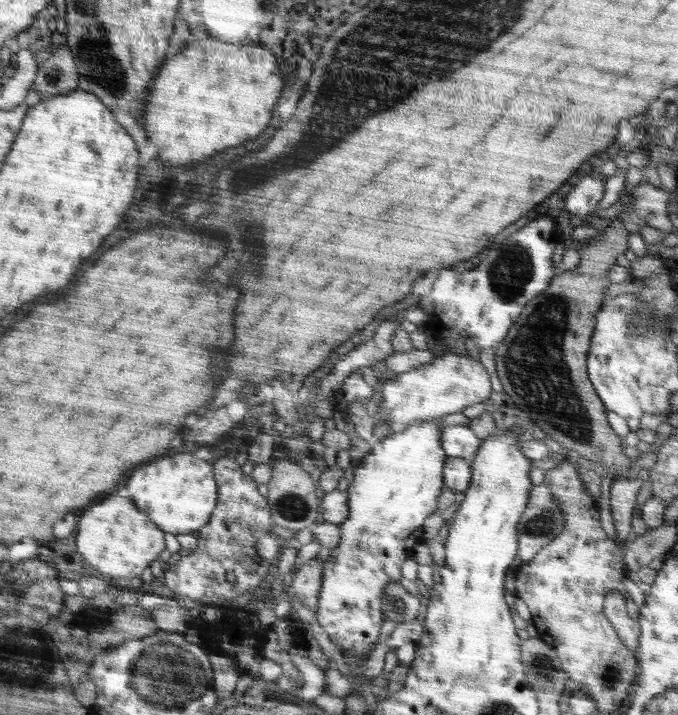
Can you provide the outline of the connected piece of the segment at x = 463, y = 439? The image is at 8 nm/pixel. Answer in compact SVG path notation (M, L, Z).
M456 425L443 430L440 443L447 457L468 459L480 448L480 441L468 425Z

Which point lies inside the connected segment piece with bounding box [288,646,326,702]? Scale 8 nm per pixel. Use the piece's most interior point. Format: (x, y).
(313, 685)

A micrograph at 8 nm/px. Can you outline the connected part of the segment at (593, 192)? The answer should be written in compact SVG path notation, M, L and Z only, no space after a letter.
M600 168L591 170L588 176L580 178L566 197L564 209L572 215L586 218L597 208L605 194L606 179L601 176Z

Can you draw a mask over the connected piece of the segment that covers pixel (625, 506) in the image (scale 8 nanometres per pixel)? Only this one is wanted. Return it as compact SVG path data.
M643 475L630 479L616 477L612 479L610 489L611 515L614 520L616 534L619 538L627 538L631 529L635 499L643 483Z

